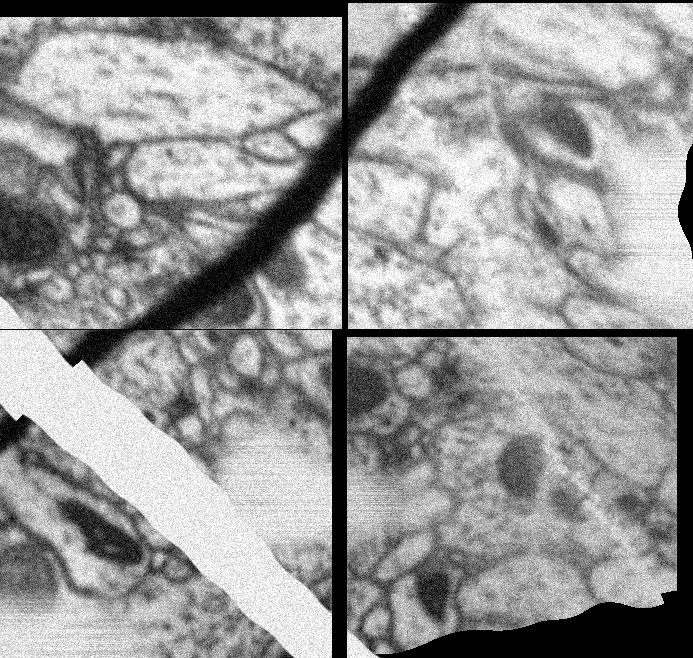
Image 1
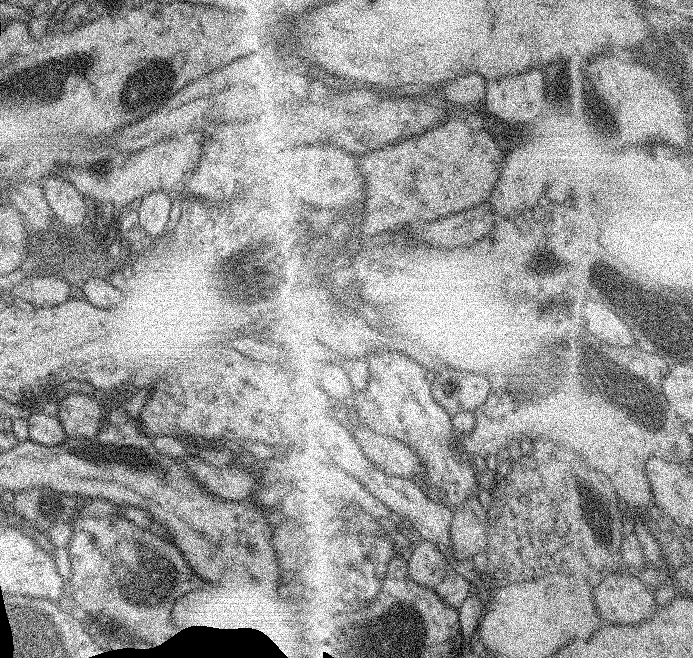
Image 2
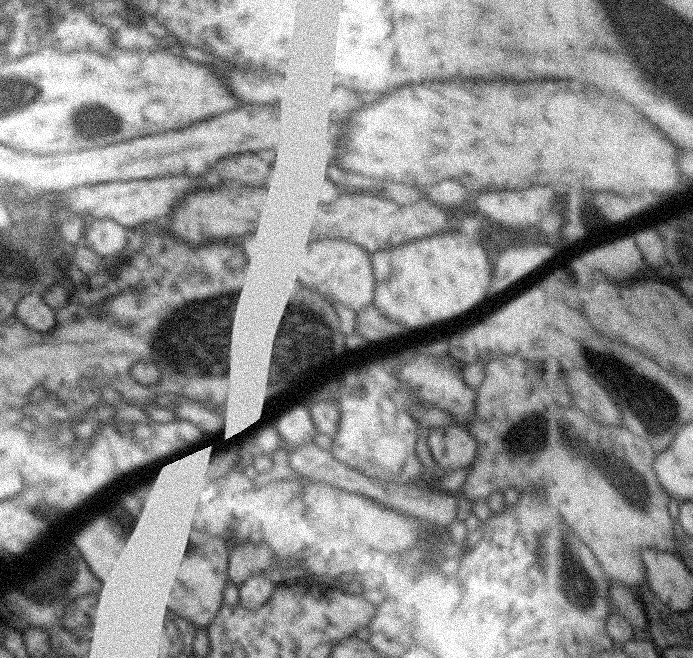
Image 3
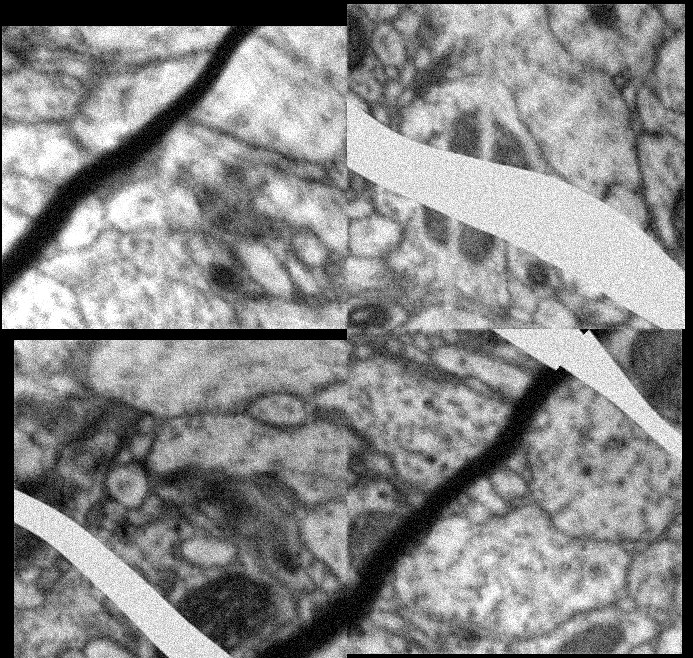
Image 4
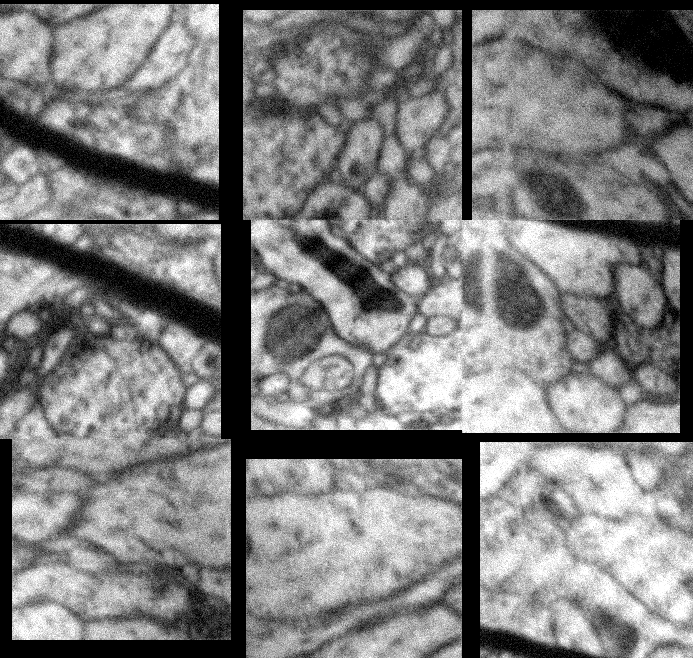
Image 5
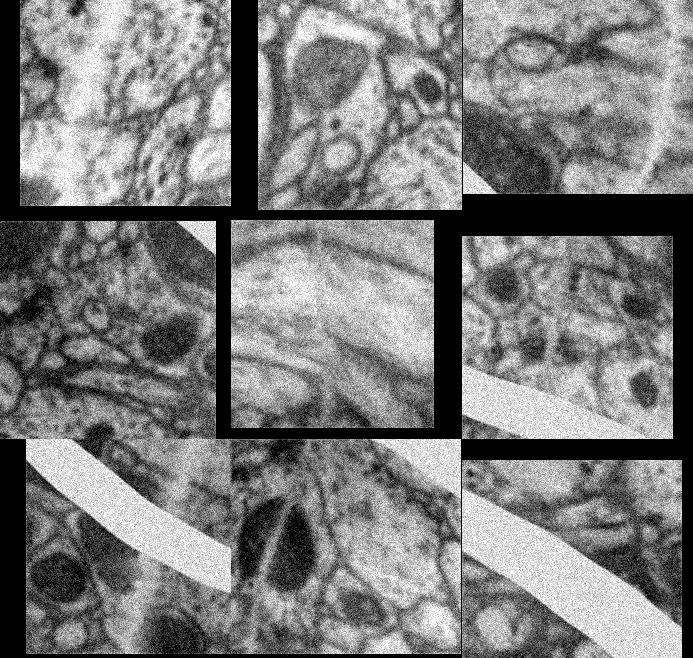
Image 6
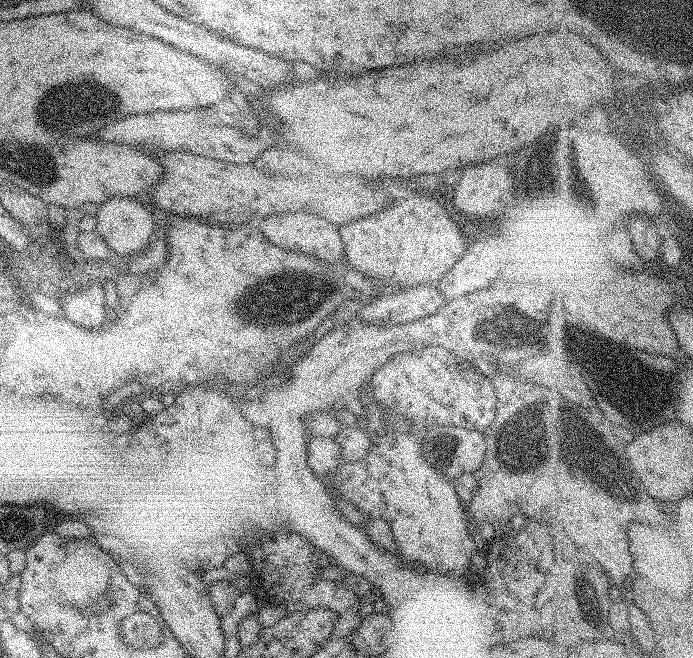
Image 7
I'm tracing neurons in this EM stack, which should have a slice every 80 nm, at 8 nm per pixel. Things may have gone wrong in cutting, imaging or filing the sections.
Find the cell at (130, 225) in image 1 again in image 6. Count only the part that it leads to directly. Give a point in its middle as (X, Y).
(591, 657)

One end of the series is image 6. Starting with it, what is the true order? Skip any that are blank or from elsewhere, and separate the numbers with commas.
6, 4, 1, 5, 3, 2, 7

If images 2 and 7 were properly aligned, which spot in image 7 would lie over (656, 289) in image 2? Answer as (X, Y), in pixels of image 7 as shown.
(626, 353)

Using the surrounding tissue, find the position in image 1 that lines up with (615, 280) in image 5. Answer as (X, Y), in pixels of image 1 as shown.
(656, 476)

